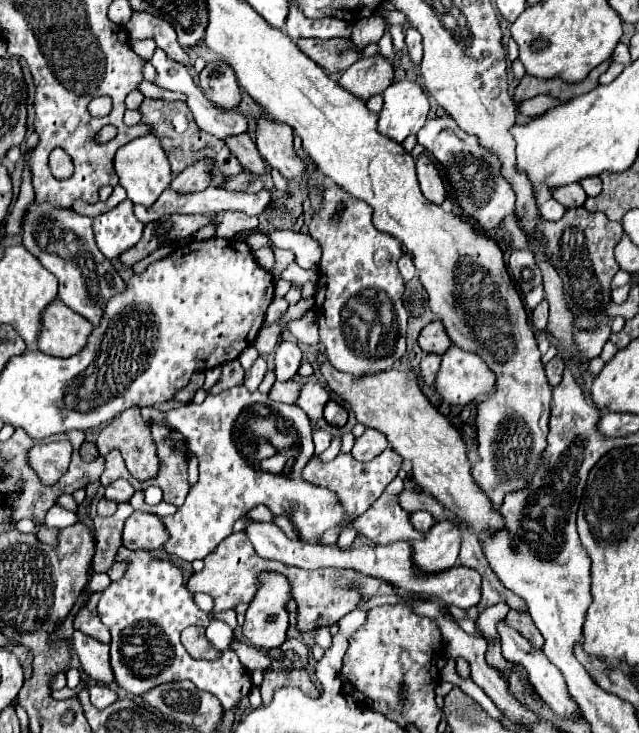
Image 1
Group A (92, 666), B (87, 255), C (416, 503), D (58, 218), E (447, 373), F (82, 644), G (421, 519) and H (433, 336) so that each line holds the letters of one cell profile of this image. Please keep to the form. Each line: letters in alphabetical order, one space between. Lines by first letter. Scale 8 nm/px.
A F
B D
C
E
G
H

